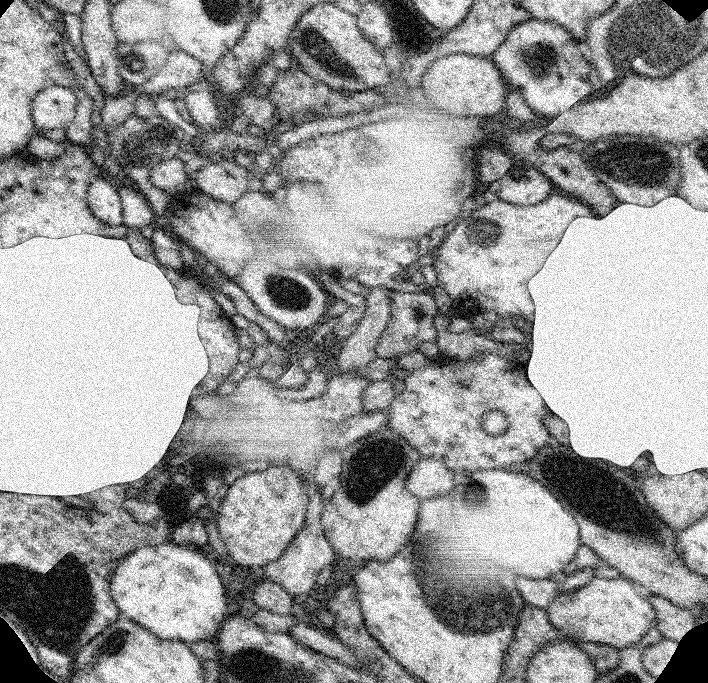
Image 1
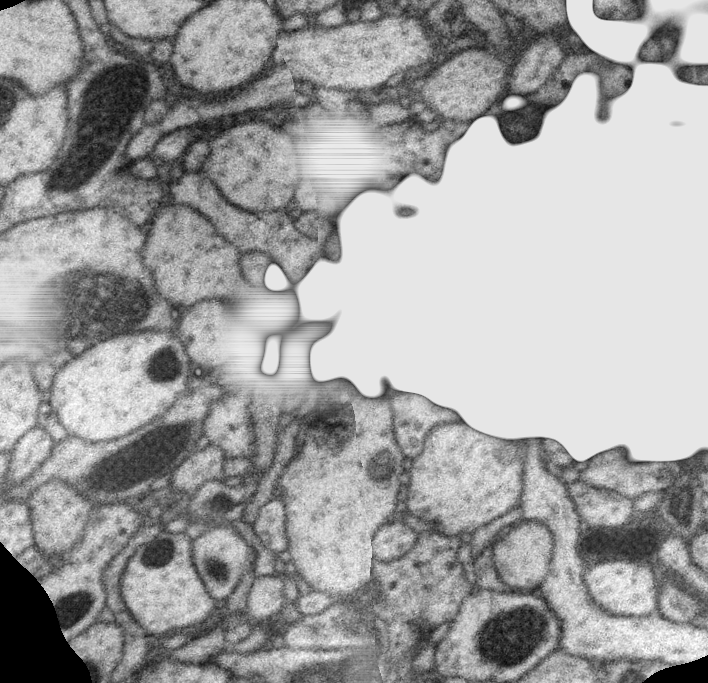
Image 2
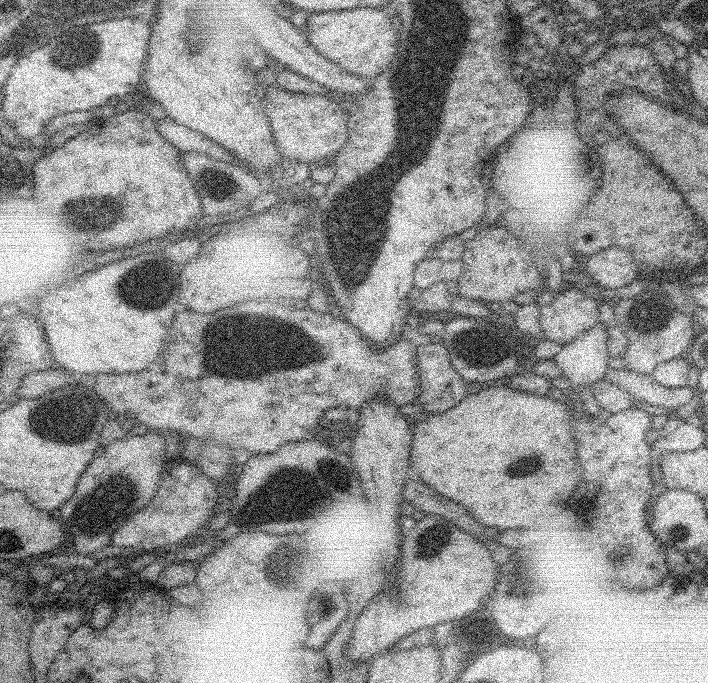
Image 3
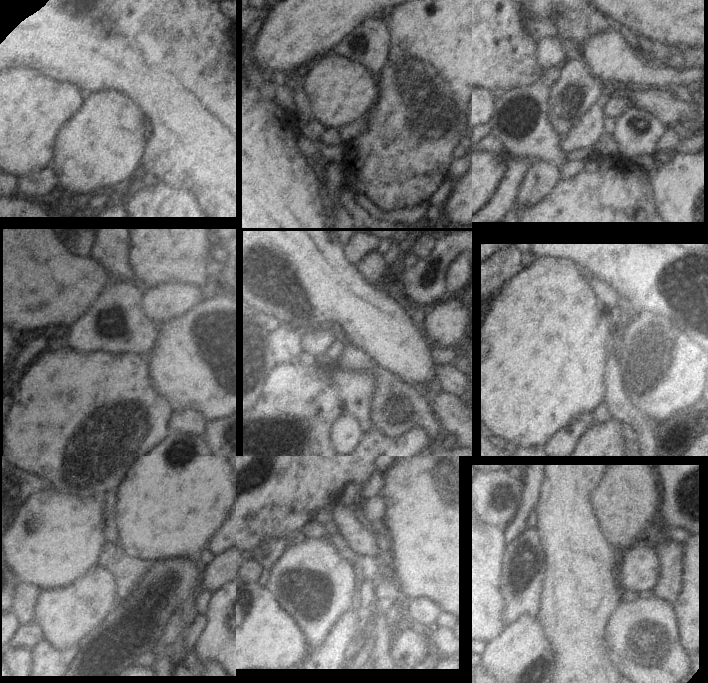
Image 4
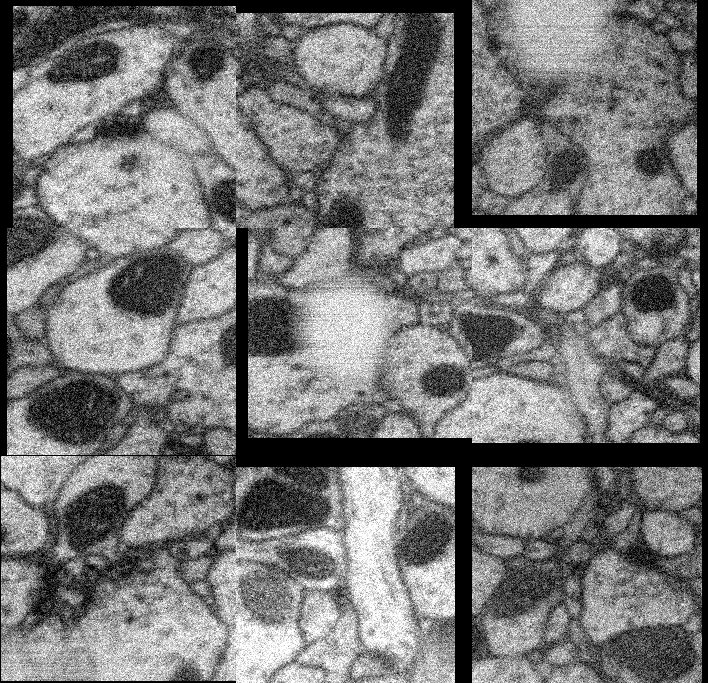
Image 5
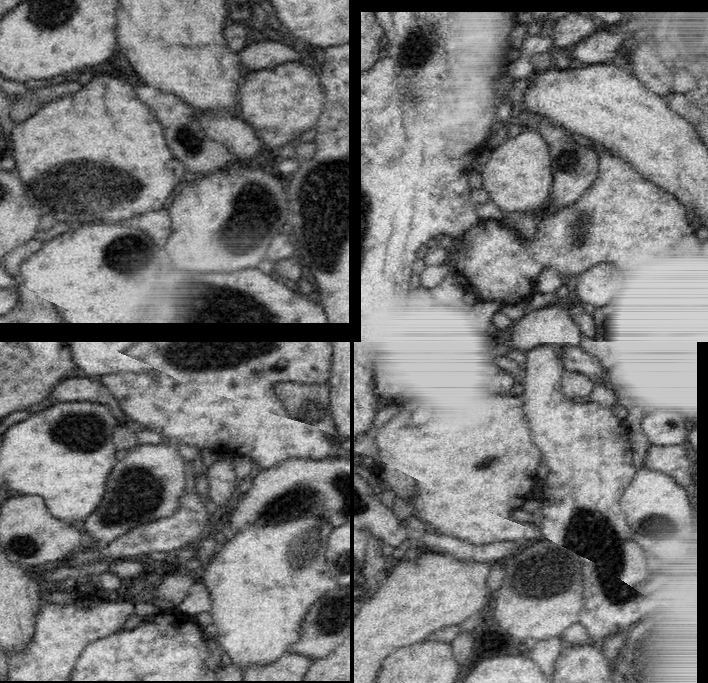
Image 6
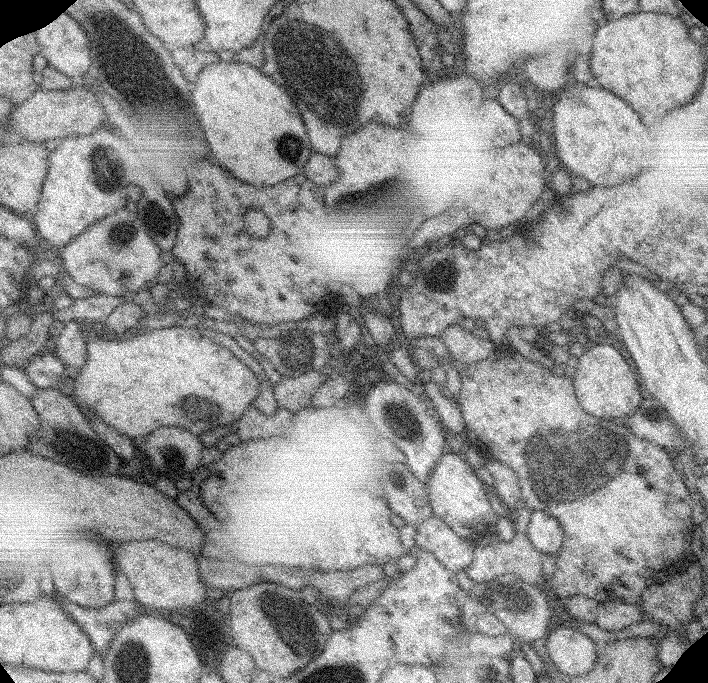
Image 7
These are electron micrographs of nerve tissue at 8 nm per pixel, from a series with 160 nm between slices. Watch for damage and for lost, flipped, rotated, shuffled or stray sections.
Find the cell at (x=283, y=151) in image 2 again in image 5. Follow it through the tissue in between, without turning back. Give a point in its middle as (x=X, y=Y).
(x=295, y=139)

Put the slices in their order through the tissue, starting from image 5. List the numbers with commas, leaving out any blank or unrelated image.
5, 3, 6, 4, 7, 1, 2

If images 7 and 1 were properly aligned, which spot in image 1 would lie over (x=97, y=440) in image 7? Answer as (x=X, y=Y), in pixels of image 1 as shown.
(x=592, y=172)

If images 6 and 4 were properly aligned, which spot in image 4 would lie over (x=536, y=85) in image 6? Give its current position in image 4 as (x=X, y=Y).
(x=282, y=27)

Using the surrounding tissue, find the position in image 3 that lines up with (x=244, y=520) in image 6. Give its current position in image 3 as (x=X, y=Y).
(x=231, y=515)

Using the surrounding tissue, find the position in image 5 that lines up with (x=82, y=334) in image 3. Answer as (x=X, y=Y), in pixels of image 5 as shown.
(x=88, y=333)

